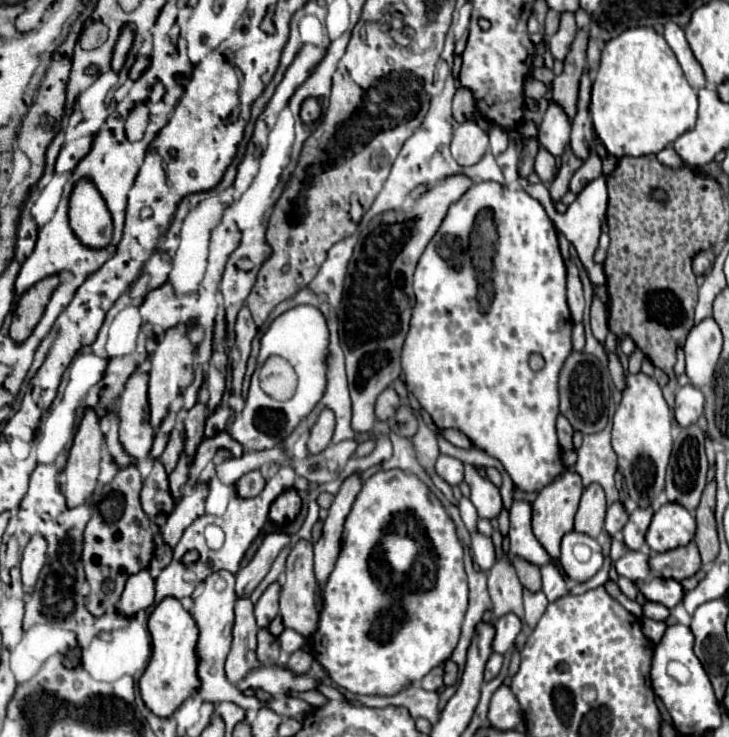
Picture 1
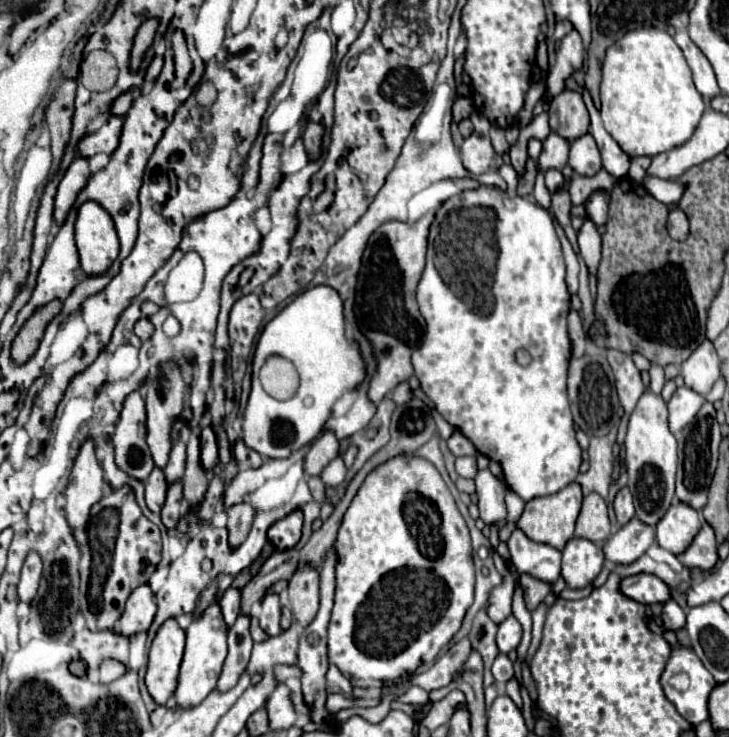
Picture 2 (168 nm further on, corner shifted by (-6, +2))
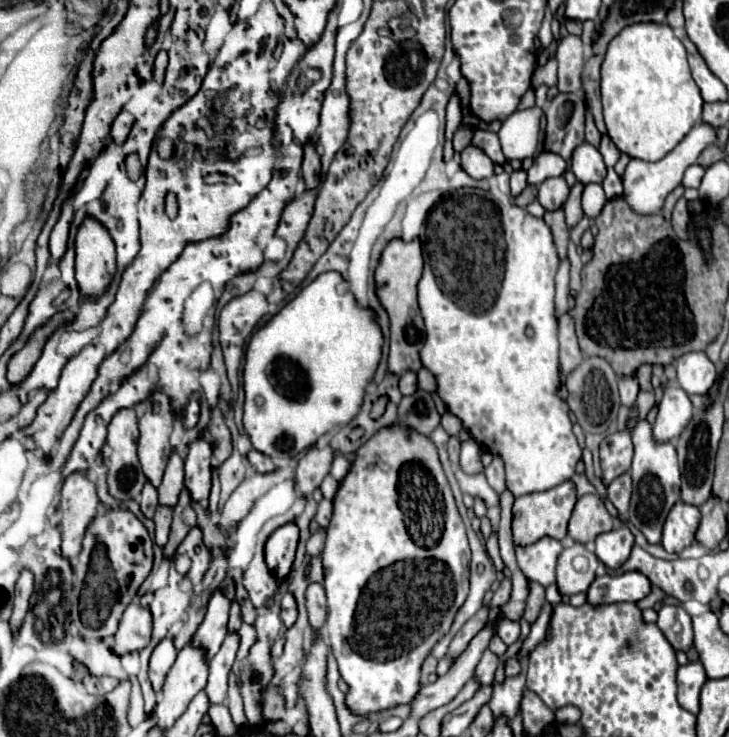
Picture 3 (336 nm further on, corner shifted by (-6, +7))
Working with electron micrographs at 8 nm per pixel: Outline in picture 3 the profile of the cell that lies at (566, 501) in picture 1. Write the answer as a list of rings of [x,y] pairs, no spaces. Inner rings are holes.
[[[564,481],[564,483],[560,483],[548,491],[528,493],[528,495],[514,499],[514,507],[512,507],[512,539],[514,539],[514,545],[526,547],[526,545],[536,543],[542,537],[552,537],[558,541],[564,539],[574,505],[576,505],[576,487],[572,481]]]

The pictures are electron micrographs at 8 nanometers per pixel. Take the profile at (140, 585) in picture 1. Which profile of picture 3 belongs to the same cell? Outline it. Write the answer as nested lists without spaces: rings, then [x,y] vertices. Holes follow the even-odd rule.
[[[128,605],[116,631],[114,653],[122,657],[126,653],[134,653],[148,647],[150,631],[152,631],[152,615],[148,613],[148,607]]]

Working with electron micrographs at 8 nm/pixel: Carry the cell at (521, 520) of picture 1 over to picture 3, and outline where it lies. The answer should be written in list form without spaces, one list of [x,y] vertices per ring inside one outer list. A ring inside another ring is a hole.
[[[544,537],[526,547],[516,547],[518,567],[526,575],[526,579],[540,583],[542,587],[548,587],[556,581],[554,569],[560,551],[562,551],[562,543],[552,537]]]

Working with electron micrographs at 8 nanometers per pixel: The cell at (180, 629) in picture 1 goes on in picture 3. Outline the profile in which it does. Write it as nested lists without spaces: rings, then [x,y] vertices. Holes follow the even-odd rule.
[[[162,639],[150,657],[150,681],[152,681],[152,687],[156,693],[160,693],[162,685],[164,685],[164,677],[170,671],[174,661],[176,661],[174,643],[170,639]]]

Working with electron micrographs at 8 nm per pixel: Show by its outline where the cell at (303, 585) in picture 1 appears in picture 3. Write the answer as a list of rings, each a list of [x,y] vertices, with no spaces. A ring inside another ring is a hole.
[[[312,583],[308,587],[306,605],[308,605],[308,613],[310,613],[310,627],[322,629],[326,623],[328,609],[326,609],[326,593],[324,593],[324,587],[320,583]]]

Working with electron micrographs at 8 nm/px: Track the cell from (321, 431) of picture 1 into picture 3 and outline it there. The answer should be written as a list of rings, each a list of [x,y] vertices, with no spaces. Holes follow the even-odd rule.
[[[330,447],[324,449],[308,449],[298,463],[298,469],[294,473],[294,487],[298,493],[308,497],[314,489],[320,487],[322,479],[330,473],[334,459],[334,451]]]

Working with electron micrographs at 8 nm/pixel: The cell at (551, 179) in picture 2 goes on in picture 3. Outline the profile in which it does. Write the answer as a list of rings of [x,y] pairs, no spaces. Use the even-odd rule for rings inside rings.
[[[552,177],[538,187],[538,201],[546,211],[556,211],[564,207],[568,193],[570,193],[570,187],[566,185],[564,177]]]

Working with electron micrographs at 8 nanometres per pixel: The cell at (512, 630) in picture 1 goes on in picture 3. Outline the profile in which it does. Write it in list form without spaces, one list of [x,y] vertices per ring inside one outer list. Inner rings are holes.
[[[502,621],[498,625],[498,637],[506,643],[506,645],[512,645],[518,641],[520,637],[520,625],[516,621]]]

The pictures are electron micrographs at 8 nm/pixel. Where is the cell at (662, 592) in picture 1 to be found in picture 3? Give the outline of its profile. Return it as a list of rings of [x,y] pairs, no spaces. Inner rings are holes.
[[[618,573],[596,577],[586,593],[586,601],[592,607],[610,605],[618,601],[640,601],[650,593],[652,585],[642,573]]]

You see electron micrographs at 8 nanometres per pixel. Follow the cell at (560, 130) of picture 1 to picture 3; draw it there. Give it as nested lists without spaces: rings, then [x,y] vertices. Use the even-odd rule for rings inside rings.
[[[540,153],[528,169],[528,185],[540,185],[550,177],[560,177],[566,171],[566,161],[556,153]]]

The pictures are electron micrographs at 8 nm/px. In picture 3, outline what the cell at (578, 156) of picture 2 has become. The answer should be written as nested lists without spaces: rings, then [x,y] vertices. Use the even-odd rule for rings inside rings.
[[[582,143],[574,149],[570,169],[582,185],[602,183],[602,179],[606,177],[606,165],[600,151],[588,143]]]

